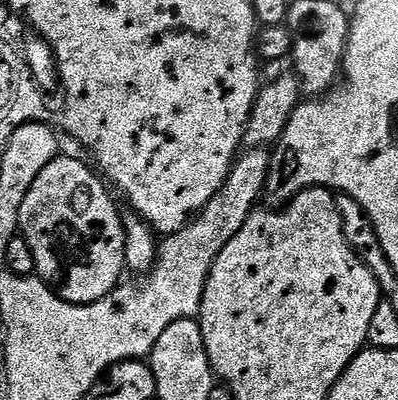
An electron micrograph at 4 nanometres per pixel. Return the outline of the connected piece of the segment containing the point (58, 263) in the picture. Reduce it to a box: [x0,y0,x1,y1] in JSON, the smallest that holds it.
[19,156,127,306]

